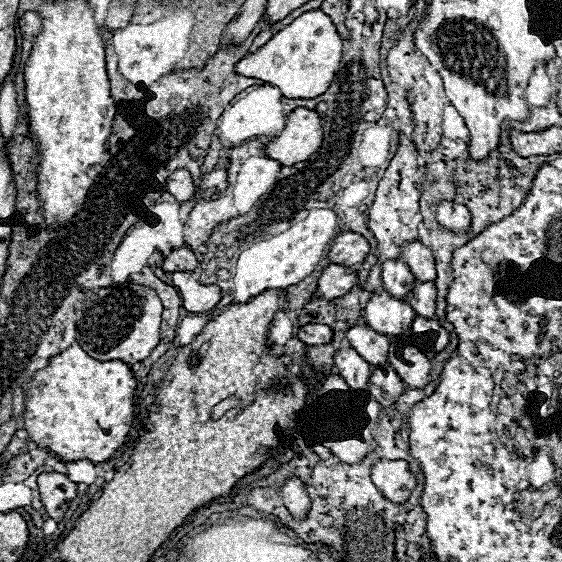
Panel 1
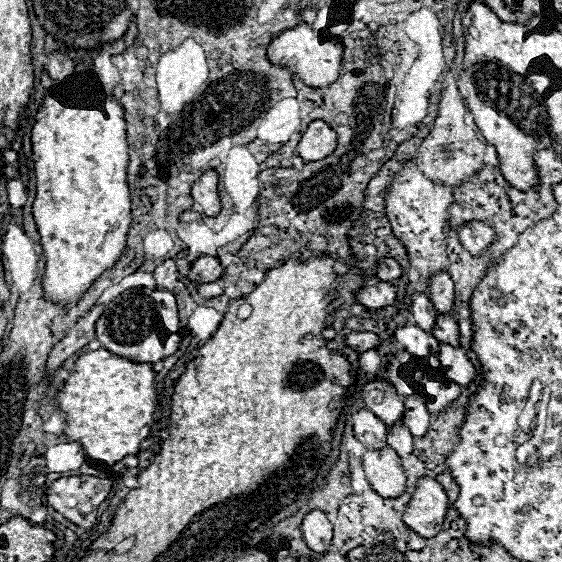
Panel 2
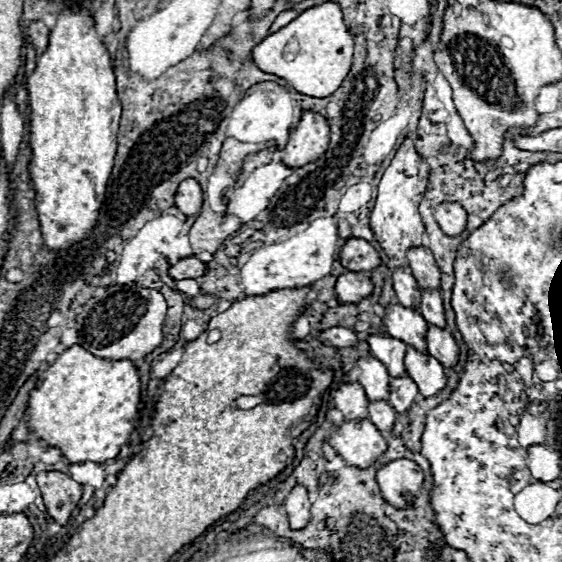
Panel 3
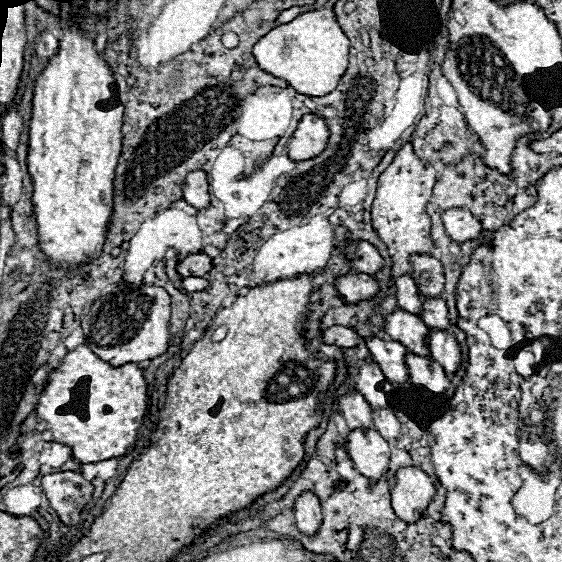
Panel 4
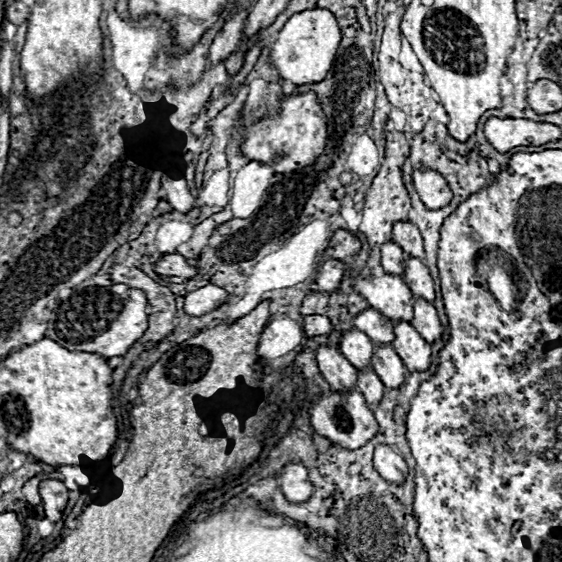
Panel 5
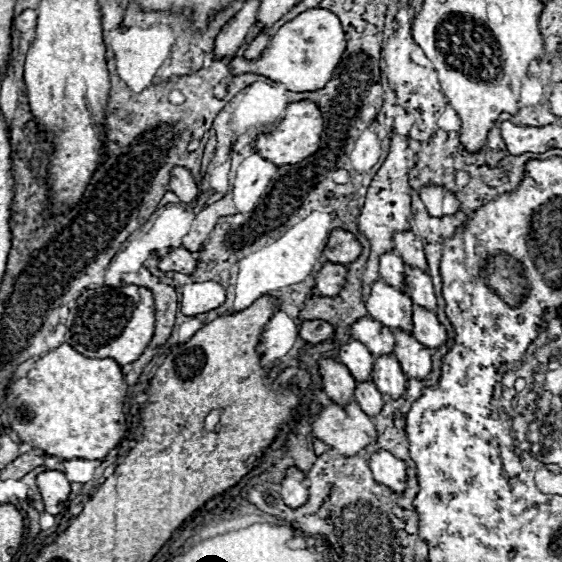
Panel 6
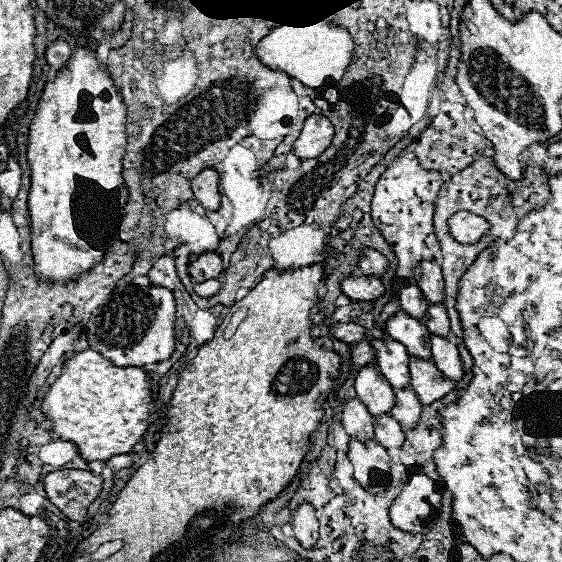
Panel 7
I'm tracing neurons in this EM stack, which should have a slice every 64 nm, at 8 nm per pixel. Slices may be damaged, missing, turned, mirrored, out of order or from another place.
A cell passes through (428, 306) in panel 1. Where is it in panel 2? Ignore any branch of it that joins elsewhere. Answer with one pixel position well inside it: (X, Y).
(446, 330)

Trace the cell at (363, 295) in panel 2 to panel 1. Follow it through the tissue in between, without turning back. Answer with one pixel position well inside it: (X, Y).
(335, 281)

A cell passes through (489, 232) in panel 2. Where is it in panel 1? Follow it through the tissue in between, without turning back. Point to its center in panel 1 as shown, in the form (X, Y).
(456, 217)

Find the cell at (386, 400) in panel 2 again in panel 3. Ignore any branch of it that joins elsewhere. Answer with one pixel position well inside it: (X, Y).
(374, 377)

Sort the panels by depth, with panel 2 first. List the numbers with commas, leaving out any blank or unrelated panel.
2, 7, 4, 3, 1, 6, 5

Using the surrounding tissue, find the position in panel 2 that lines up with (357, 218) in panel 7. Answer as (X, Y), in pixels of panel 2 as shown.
(362, 220)

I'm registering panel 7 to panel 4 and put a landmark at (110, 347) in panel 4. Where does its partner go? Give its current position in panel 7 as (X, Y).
(108, 349)

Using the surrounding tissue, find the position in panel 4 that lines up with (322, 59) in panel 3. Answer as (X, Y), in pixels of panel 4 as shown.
(317, 59)

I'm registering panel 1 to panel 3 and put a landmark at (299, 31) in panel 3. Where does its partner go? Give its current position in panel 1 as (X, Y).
(289, 38)

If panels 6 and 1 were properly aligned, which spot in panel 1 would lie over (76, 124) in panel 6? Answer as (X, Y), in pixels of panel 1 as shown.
(73, 122)

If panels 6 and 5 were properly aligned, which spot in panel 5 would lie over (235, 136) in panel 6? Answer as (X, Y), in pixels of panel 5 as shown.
(238, 139)

